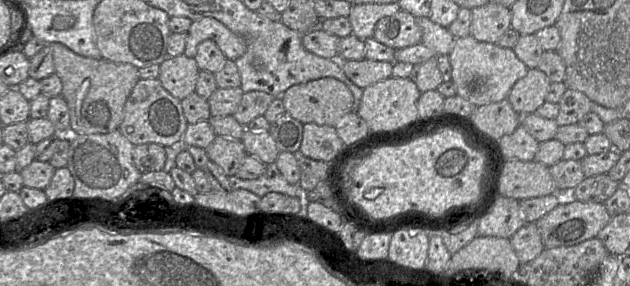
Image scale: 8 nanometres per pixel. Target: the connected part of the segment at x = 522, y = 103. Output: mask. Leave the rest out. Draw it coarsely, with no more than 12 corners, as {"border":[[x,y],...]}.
{"border":[[528,69],[507,99],[521,117],[546,101],[551,83]]}

